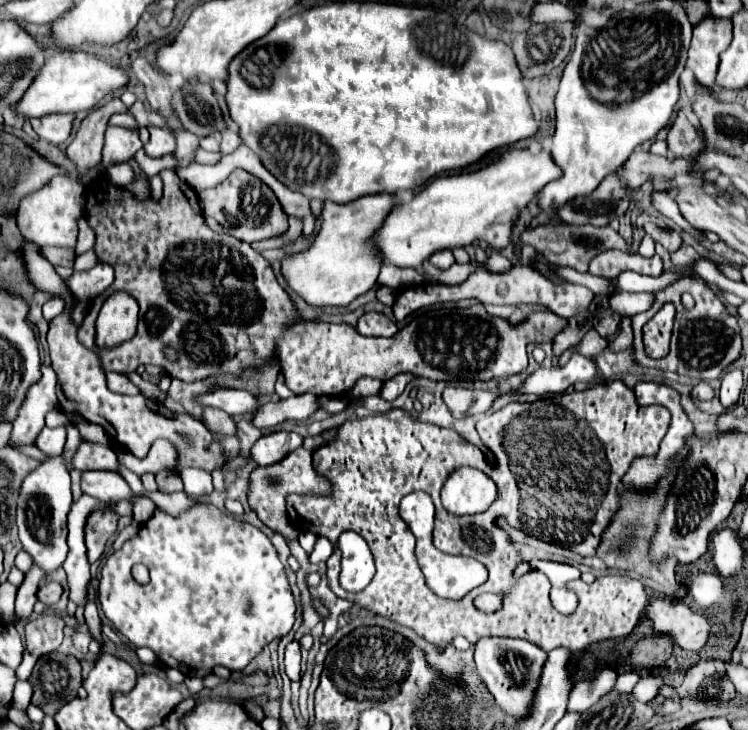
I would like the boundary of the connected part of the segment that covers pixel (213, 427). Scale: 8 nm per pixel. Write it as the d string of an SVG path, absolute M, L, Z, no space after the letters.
M204 408L202 422L210 432L222 434L226 438L236 434L236 422L232 420L232 416L228 416L226 412L218 412L216 408Z

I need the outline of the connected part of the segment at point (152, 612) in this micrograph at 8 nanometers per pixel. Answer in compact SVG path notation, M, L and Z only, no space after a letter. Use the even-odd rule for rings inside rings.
M198 504L188 512L182 512L178 518L158 508L154 516L142 524L140 532L122 546L122 550L108 556L102 568L98 596L106 618L136 648L150 648L168 668L174 668L174 658L180 662L180 668L176 664L176 670L184 676L198 678L212 674L212 668L218 664L228 670L244 670L264 646L292 630L296 612L284 566L266 534L210 504ZM134 564L148 566L148 584L138 584L132 578L130 570Z

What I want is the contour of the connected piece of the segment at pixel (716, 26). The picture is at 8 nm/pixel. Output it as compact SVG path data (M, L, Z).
M706 18L694 26L692 44L688 50L688 66L704 88L714 88L720 54L732 40L732 22Z

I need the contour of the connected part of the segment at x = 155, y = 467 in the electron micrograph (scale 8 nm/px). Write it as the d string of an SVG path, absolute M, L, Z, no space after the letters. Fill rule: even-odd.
M168 440L154 442L148 456L142 460L132 456L126 448L120 446L116 446L116 454L118 454L118 462L138 476L144 476L148 472L158 474L160 470L174 470L176 466L176 448Z

